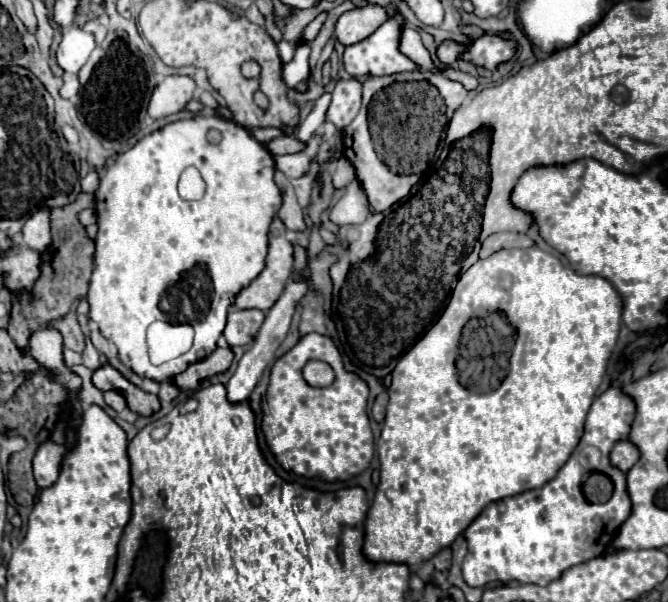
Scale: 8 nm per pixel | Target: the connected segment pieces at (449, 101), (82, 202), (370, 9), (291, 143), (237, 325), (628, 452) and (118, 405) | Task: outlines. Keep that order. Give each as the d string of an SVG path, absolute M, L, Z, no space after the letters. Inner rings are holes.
M426 72L426 80L432 82L440 90L440 94L442 94L442 98L446 102L446 116L450 120L456 108L468 96L466 88L460 82L454 82L454 80L450 80L450 78L442 76L442 74L434 74L434 72Z
M80 192L76 202L52 210L52 216L50 216L52 244L46 252L42 252L40 278L34 282L34 288L30 292L20 292L12 298L12 314L6 330L14 338L14 342L20 344L20 348L28 344L28 338L34 330L56 320L56 308L64 308L64 312L68 312L74 300L86 296L90 274L94 268L94 242L88 238L84 226L78 222L78 212L92 206L94 206L94 194ZM48 262L54 272L48 272ZM64 292L68 292L68 296L64 296Z
M368 4L364 8L354 8L350 12L344 12L336 24L336 38L344 46L356 44L370 34L376 32L378 26L382 26L388 20L388 12L384 6Z
M290 136L290 138L276 138L268 144L268 148L274 152L274 154L296 154L300 150L306 148L304 142L300 142L296 136Z
M232 305L228 310L224 338L230 346L248 344L264 322L264 312L258 309L239 310Z
M620 440L620 442L616 442L614 450L610 452L612 464L614 464L616 468L620 468L622 472L628 472L628 470L636 464L638 458L640 458L640 452L638 452L638 448L636 448L630 440Z
M108 390L108 392L104 392L104 400L106 400L106 404L112 406L116 412L122 412L122 410L126 408L126 400L124 400L124 396L122 396L120 392Z

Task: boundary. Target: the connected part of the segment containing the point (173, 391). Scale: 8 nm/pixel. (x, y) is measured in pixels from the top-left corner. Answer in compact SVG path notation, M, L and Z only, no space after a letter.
M168 380L168 382L162 382L162 384L160 384L160 392L158 392L158 396L160 396L162 402L172 402L180 392L182 392L182 390L180 390L174 382Z

